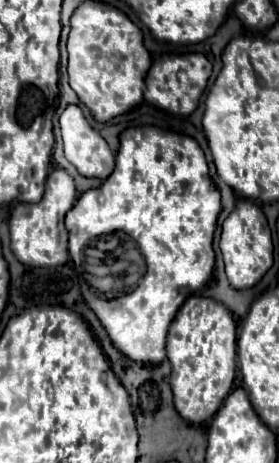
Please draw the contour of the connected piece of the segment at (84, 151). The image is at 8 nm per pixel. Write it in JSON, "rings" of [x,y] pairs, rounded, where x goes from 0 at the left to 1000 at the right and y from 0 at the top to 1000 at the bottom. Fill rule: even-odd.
{"rings":[[[244,227],[215,248],[229,335],[301,382],[380,387],[409,365],[409,330],[366,292],[330,279],[280,227]]]}

